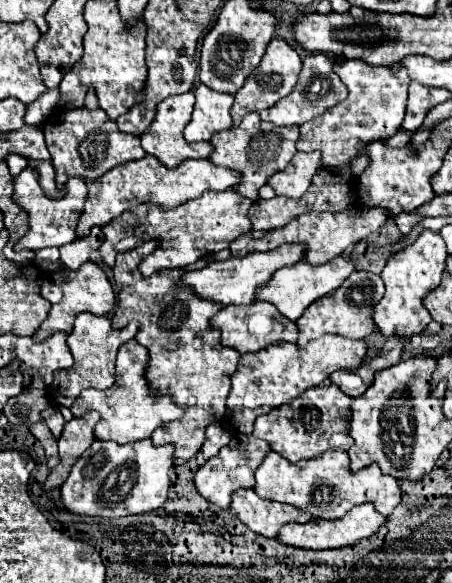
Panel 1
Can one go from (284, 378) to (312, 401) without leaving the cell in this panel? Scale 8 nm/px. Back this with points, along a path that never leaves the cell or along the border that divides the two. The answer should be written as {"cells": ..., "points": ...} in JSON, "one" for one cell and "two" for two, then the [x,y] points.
{"cells":"two","points":[[277,408],[280,408],[280,405],[285,405],[295,400],[296,397],[299,397],[309,388],[315,388],[315,386],[328,381]]}

